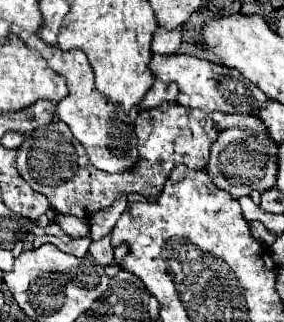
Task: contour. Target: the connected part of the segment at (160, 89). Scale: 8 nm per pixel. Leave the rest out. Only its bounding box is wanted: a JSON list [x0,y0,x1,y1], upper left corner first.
[141,80,177,108]

